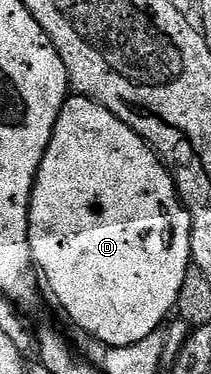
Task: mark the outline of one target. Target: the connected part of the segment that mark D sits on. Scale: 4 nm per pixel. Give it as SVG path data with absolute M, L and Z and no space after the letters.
M72 95L57 118L51 141L39 167L39 173L35 175L35 188L31 191L31 213L29 214L31 259L45 281L46 291L48 288L55 295L56 302L67 311L68 318L81 331L88 332L93 339L107 344L108 349L124 348L130 344L136 344L151 335L152 332L160 331L159 323L167 315L171 316L176 307L182 283L185 282L189 273L189 256L186 251L171 253L170 246L163 241L166 236L171 236L175 232L170 218L167 217L167 208L173 207L174 204L177 204L177 193L172 173L151 151L150 144L145 143L129 126L125 126L125 122L121 122L108 108L102 108L87 96Z

